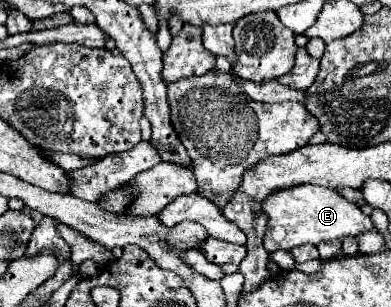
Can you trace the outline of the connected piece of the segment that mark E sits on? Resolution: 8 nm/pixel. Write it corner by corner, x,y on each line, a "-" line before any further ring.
293,186
283,188
281,192
273,192
263,202
263,210
267,216
263,248
267,252
275,252
279,248
291,250
293,246
301,244
343,240
345,236
359,236
361,232
373,228
371,218
365,216
357,204
345,200
335,190
323,186

